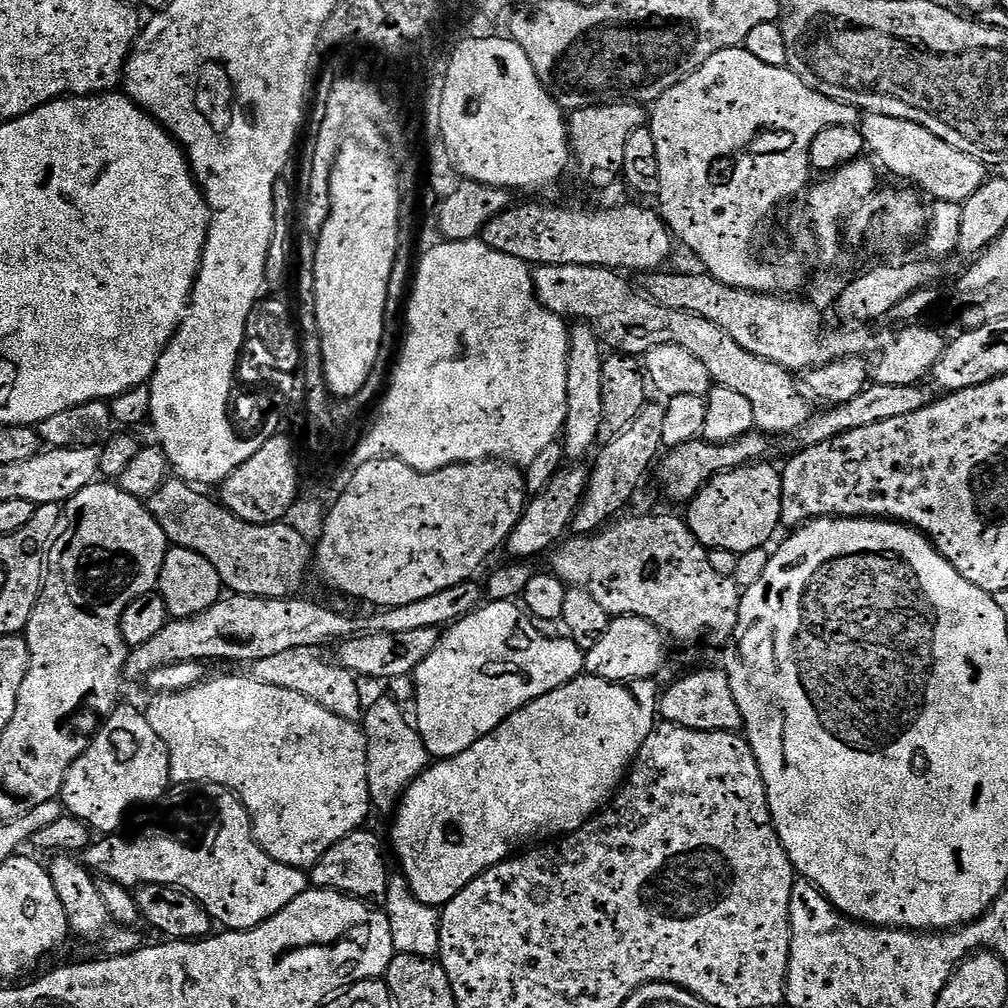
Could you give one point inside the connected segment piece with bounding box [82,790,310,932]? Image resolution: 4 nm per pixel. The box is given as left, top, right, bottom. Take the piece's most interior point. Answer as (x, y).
(235, 881)

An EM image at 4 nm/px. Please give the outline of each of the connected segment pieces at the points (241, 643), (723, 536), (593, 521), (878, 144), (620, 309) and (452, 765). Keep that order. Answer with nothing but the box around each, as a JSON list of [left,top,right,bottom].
[[124,579,486,682],[686,463,782,553],[571,403,666,537],[858,112,989,205],[532,264,814,437],[392,674,658,908]]

